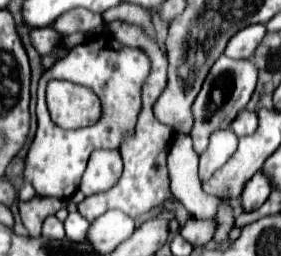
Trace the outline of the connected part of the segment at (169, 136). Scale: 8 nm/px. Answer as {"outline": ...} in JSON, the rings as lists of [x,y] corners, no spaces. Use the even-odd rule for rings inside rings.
{"outline":[[[109,23],[107,27],[121,45],[135,47],[135,49],[141,49],[147,53],[147,57],[151,61],[151,73],[143,85],[143,95],[141,95],[143,107],[137,117],[137,125],[135,125],[133,133],[127,133],[119,145],[119,151],[121,151],[121,157],[125,163],[123,175],[111,189],[103,191],[103,193],[95,193],[91,197],[85,197],[79,203],[79,213],[89,221],[95,221],[97,217],[101,217],[103,213],[107,213],[111,209],[119,209],[135,219],[143,213],[163,207],[165,201],[177,201],[169,189],[169,171],[167,171],[167,155],[171,151],[171,143],[175,141],[175,129],[153,117],[153,103],[157,101],[157,97],[163,93],[163,89],[167,85],[167,65],[169,65],[167,55],[161,51],[161,47],[157,43],[151,43],[151,39],[147,39],[147,35],[143,35],[143,31],[139,31],[139,27],[131,27],[125,23]]]}

